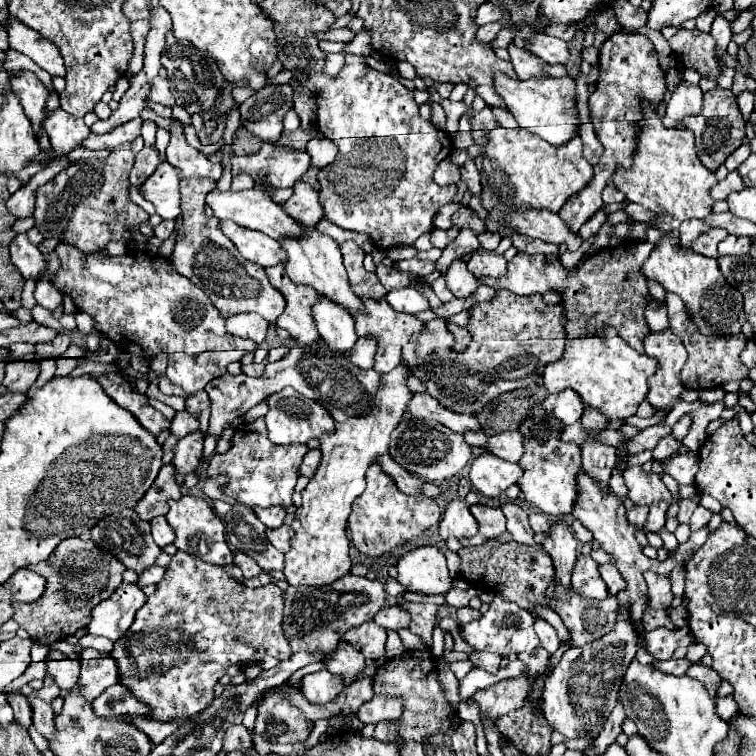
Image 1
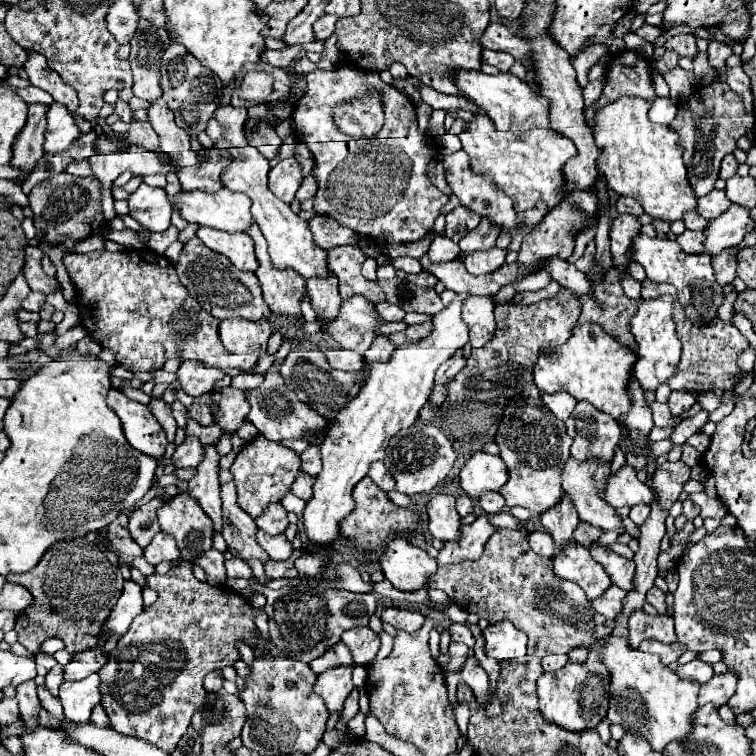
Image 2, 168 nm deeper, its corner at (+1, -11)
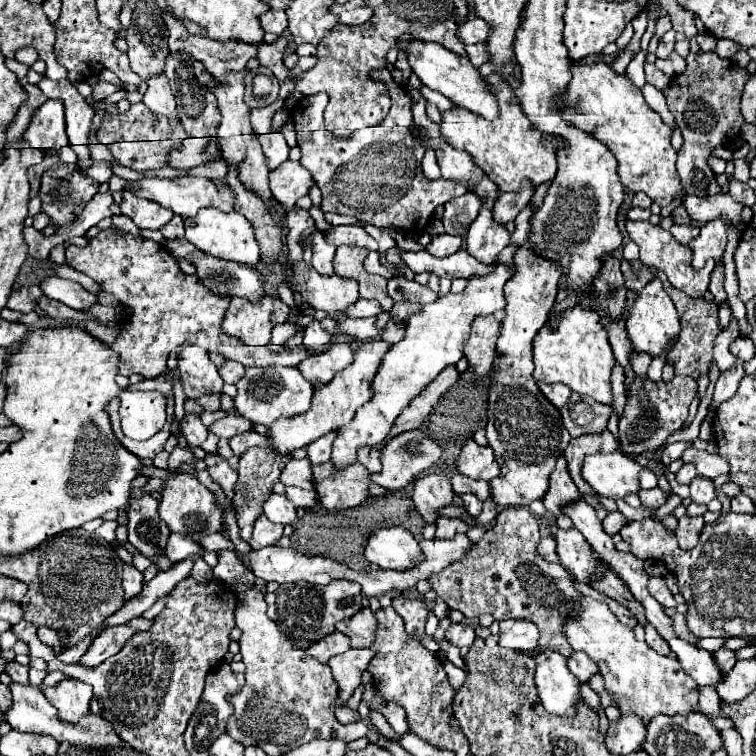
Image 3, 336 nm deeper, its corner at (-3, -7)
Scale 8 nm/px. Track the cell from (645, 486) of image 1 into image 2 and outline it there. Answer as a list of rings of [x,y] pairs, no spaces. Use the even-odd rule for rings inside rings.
[[[623,465],[617,473],[611,473],[607,477],[603,495],[601,495],[611,507],[633,507],[637,503],[651,503],[653,491],[641,483],[635,475],[635,469],[629,465]]]

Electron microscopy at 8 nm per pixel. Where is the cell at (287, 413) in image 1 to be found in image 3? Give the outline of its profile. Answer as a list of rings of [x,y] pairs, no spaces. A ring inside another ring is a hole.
[[[249,367],[245,377],[237,383],[235,409],[239,415],[253,423],[271,425],[283,417],[295,417],[311,409],[311,399],[315,389],[307,379],[303,379],[297,367]]]

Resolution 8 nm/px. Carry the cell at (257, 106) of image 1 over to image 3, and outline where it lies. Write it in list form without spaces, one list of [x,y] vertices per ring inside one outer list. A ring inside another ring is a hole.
[[[267,133],[267,135],[259,135],[263,153],[267,157],[267,165],[269,169],[279,167],[287,157],[289,157],[289,145],[285,141],[285,137],[281,133]]]

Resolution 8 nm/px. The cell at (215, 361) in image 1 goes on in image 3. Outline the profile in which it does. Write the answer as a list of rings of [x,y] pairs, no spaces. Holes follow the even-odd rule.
[[[185,347],[179,359],[179,371],[183,377],[183,389],[189,399],[199,399],[201,395],[221,393],[223,379],[209,359],[207,351],[201,347]]]

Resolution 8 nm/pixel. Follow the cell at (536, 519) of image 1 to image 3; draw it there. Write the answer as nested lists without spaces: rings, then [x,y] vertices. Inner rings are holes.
[[[549,535],[549,537],[543,537],[539,541],[539,547],[537,547],[539,555],[543,555],[549,563],[559,563],[559,557],[555,553],[555,539]]]

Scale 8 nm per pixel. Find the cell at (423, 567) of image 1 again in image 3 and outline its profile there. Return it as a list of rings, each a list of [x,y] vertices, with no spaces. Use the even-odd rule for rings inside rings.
[[[403,527],[377,529],[365,547],[365,557],[381,569],[407,571],[423,563],[423,551],[415,537]]]

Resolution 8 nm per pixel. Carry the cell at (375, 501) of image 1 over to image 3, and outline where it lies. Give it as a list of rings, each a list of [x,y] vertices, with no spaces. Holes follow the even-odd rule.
[[[331,461],[313,467],[315,491],[319,495],[319,503],[329,511],[341,511],[359,507],[359,503],[367,501],[371,475],[361,463],[353,463],[343,471],[335,471]]]

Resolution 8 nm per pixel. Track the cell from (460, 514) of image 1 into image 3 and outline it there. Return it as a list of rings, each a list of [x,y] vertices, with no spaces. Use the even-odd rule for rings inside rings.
[[[423,475],[415,481],[415,489],[413,489],[413,501],[419,509],[419,513],[423,515],[425,523],[435,525],[439,515],[439,509],[447,507],[453,503],[453,487],[451,481],[445,479],[443,475]]]

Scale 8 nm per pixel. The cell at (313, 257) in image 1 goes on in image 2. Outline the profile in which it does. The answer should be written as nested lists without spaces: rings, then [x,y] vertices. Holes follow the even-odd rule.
[[[225,105],[217,109],[215,113],[219,125],[225,129],[223,139],[231,145],[231,163],[227,169],[221,173],[221,183],[229,191],[239,191],[245,193],[251,199],[251,215],[257,221],[263,237],[269,243],[269,255],[275,263],[277,269],[293,269],[297,271],[303,279],[327,275],[327,253],[315,245],[313,235],[309,231],[307,221],[303,221],[297,213],[291,211],[287,203],[283,203],[279,197],[271,195],[267,187],[267,173],[269,173],[269,161],[251,145],[247,145],[245,139],[245,121],[247,121],[247,109],[235,109],[231,105]]]

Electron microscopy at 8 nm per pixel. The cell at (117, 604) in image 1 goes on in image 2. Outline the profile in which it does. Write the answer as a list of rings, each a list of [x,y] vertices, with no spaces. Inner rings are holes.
[[[125,581],[125,585],[123,585],[123,595],[119,597],[119,601],[117,601],[117,605],[111,609],[111,615],[109,615],[109,619],[107,619],[107,623],[103,625],[103,631],[101,631],[101,635],[105,633],[105,631],[109,631],[109,635],[125,635],[127,633],[127,629],[129,629],[129,625],[131,625],[131,621],[139,615],[143,611],[143,599],[141,599],[141,587],[135,583],[135,581]]]

